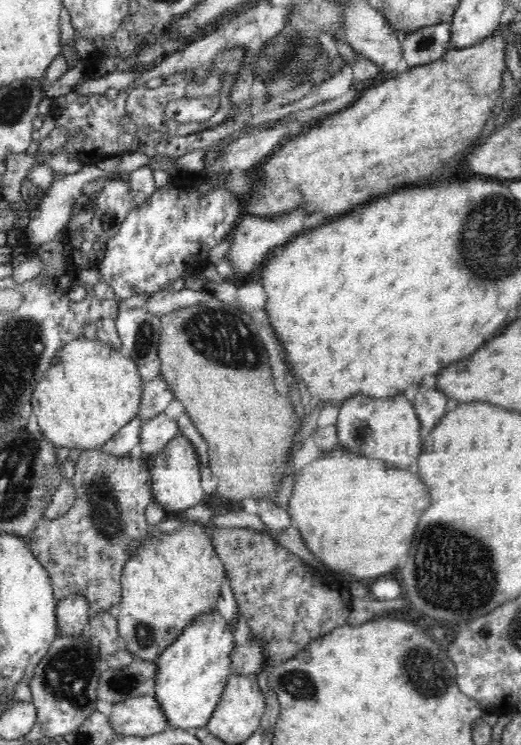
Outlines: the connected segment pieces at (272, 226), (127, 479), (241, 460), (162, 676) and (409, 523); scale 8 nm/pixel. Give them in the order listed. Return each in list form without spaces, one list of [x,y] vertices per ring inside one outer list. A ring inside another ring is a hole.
[[[294,210],[282,218],[254,218],[253,216],[244,216],[235,226],[229,236],[229,246],[227,259],[232,265],[233,274],[252,274],[262,266],[264,257],[269,257],[274,247],[283,245],[294,232],[298,232],[308,218],[303,210]]]
[[[105,447],[82,450],[75,463],[72,477],[76,498],[66,514],[45,522],[27,539],[29,549],[49,574],[56,602],[72,593],[82,593],[88,599],[90,614],[106,609],[119,616],[122,602],[121,580],[124,565],[141,542],[160,538],[162,531],[152,529],[146,520],[146,506],[154,502],[152,493],[151,460],[145,456],[134,458],[132,454],[113,456]]]
[[[210,297],[202,304],[170,311],[160,316],[162,332],[158,349],[162,357],[159,374],[170,383],[171,390],[186,409],[187,415],[208,445],[212,474],[218,480],[215,494],[242,506],[246,498],[275,500],[286,478],[292,448],[302,432],[302,414],[296,414],[290,390],[278,390],[272,374],[270,354],[256,330],[252,316],[227,302]]]
[[[217,607],[199,614],[158,656],[154,695],[164,707],[171,728],[205,727],[213,715],[232,673],[236,619],[228,622]]]
[[[341,449],[336,454],[324,453],[303,468],[294,482],[288,514],[308,549],[334,572],[351,574],[357,580],[376,578],[396,568],[412,546],[422,514],[432,504],[432,490],[415,467],[400,469],[385,460]]]

